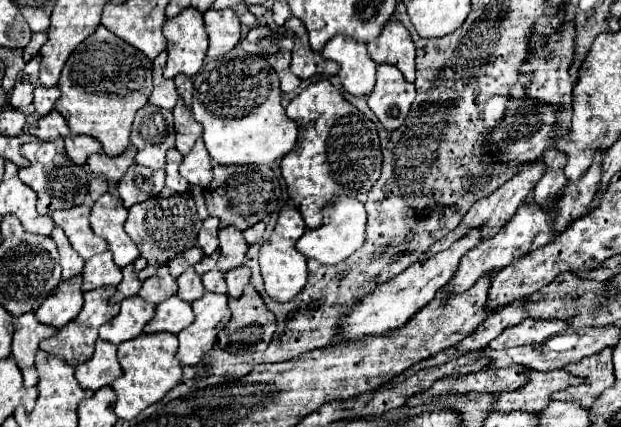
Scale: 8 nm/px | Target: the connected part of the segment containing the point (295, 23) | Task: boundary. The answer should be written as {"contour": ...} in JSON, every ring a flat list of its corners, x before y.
{"contour":[[291,16,287,22,285,22,285,28,293,32,293,40,295,40,295,48,293,48,293,60,291,60,291,70,295,76,299,76,301,80,307,80,315,74,325,74,325,58,311,50,309,42,307,42,307,30,305,30,305,24]]}

